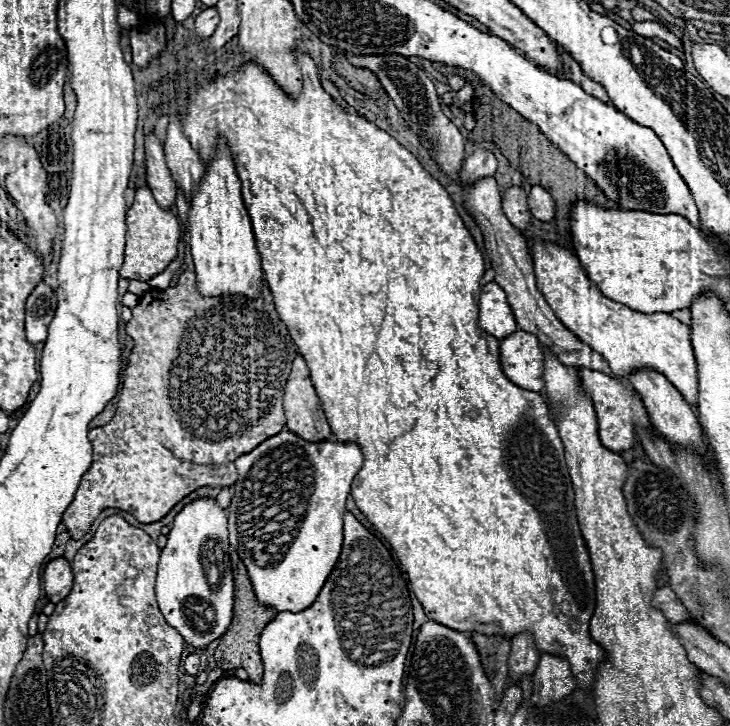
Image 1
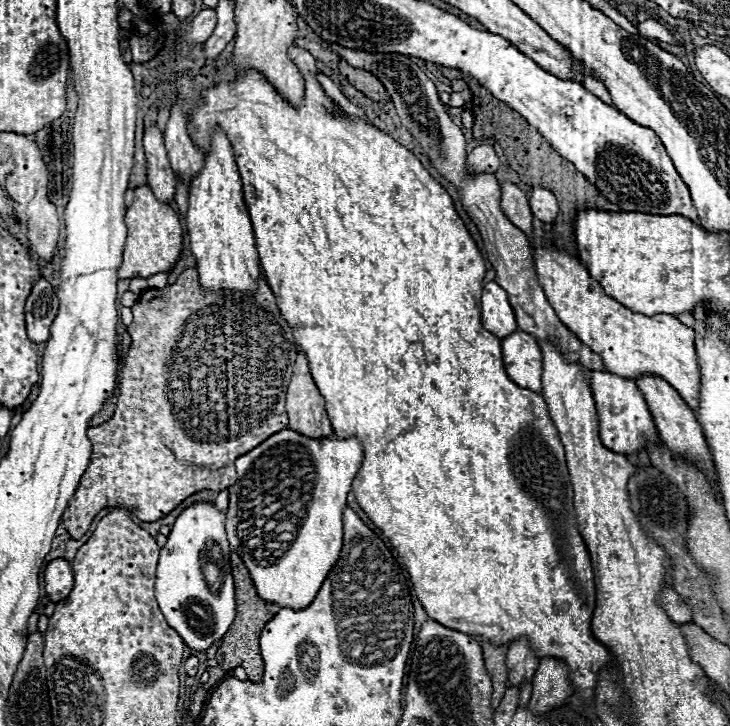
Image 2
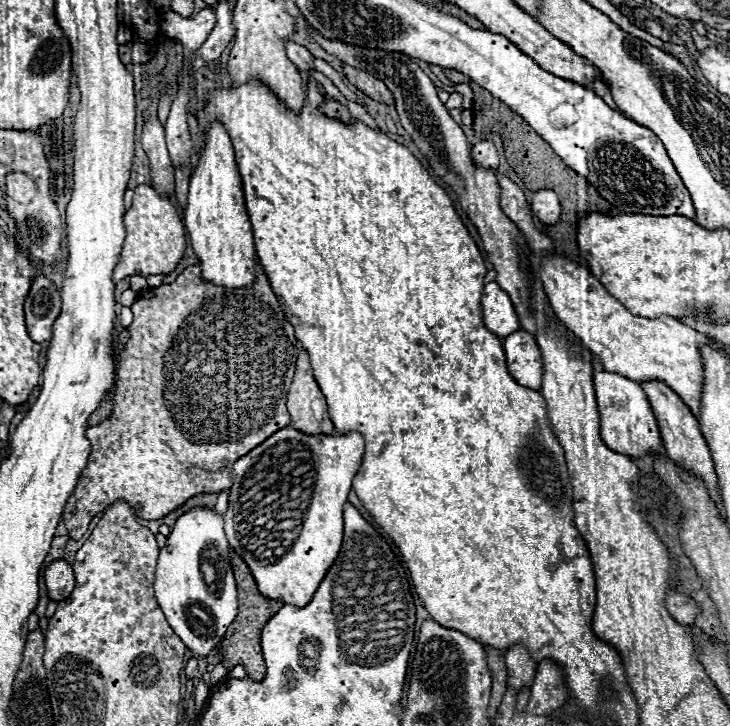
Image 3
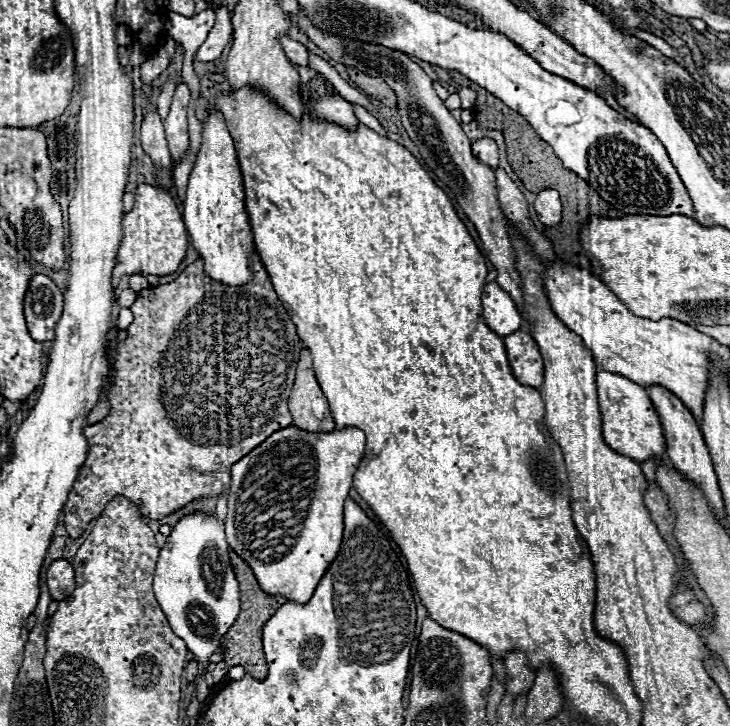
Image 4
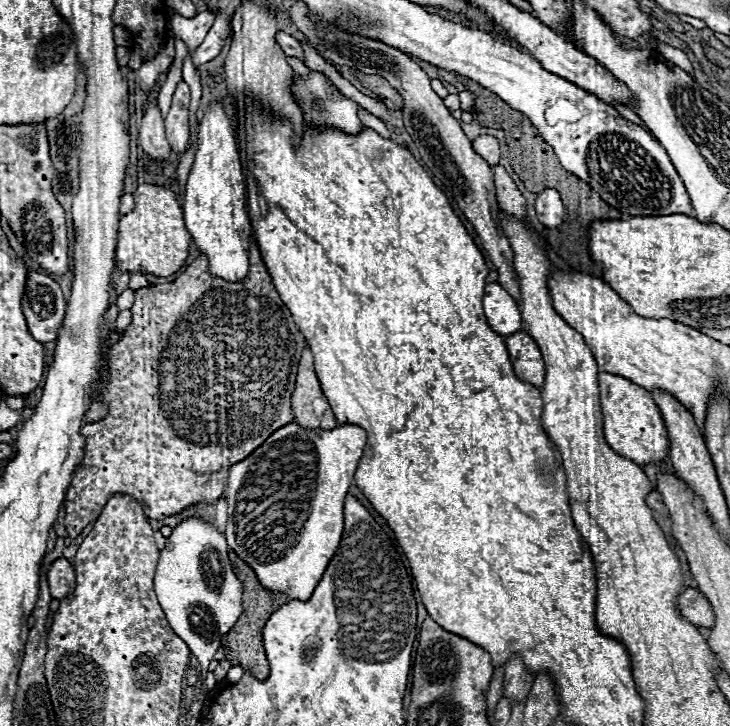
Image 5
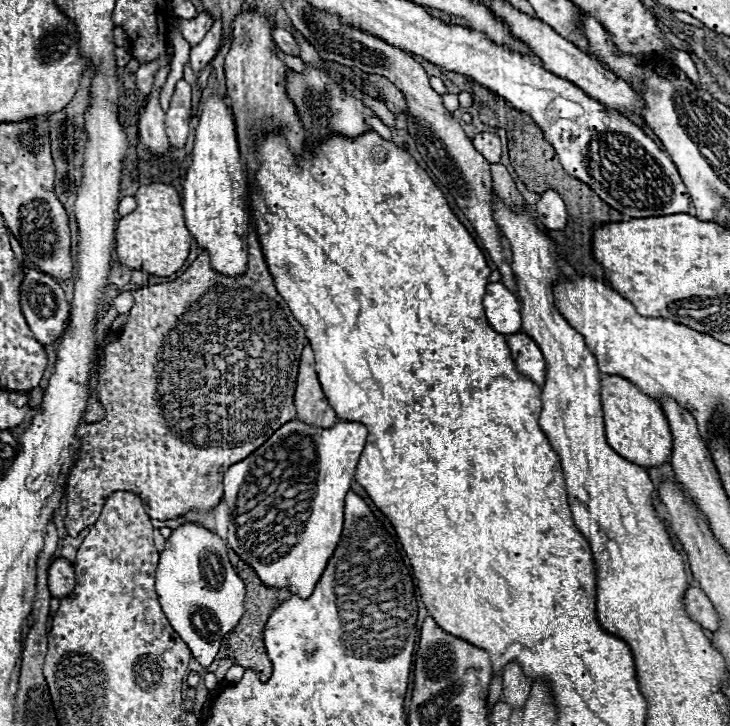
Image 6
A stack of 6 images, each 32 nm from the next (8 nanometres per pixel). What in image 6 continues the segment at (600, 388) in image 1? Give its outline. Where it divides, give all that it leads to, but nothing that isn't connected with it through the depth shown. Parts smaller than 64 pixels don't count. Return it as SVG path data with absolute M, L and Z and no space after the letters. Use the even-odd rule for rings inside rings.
M600 374L602 382L602 410L608 444L626 460L648 468L660 466L670 460L672 454L672 436L666 422L666 416L660 404L654 398L648 398L644 392L636 390L632 382L616 378L612 374Z

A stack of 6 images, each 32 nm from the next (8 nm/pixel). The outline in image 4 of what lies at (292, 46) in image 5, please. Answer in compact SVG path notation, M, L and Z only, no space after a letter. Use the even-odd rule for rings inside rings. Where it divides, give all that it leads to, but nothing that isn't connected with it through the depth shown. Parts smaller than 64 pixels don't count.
M282 36L282 46L288 54L288 58L294 62L294 64L300 64L304 68L308 68L308 50L304 46L300 46L298 42L290 40L288 36Z

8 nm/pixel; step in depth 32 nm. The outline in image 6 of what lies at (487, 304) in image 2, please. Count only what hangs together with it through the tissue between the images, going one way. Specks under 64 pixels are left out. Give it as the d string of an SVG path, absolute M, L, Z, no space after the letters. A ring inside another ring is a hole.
M496 282L496 284L488 284L486 286L486 294L484 294L484 310L486 310L486 318L488 324L508 336L508 334L516 334L516 330L520 330L522 320L520 320L520 302L518 298L504 288L504 284Z

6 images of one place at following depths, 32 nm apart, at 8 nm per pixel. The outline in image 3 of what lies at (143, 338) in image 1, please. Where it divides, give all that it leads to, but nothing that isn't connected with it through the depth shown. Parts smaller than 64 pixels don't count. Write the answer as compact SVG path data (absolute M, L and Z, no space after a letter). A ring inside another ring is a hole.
M194 264L194 266L186 268L176 278L176 282L164 284L160 288L142 290L138 300L132 304L132 312L134 312L134 322L128 326L130 342L118 354L118 364L116 364L118 370L116 370L116 386L112 388L112 398L114 398L112 416L108 420L104 420L102 424L90 426L86 430L86 436L92 444L92 452L90 452L88 464L76 484L76 490L68 498L68 504L64 508L64 524L68 528L70 538L74 538L74 540L78 540L86 534L90 520L98 512L102 512L108 504L112 504L120 498L126 500L128 506L132 506L142 520L160 520L196 494L202 494L202 492L216 492L218 494L218 492L226 490L228 486L232 486L232 470L222 470L222 468L232 468L232 464L240 456L248 454L252 448L260 446L260 442L264 442L274 432L278 432L290 424L290 414L286 410L286 394L292 384L294 364L296 364L298 352L302 350L302 344L296 340L294 326L286 320L272 288L270 288L270 282L260 266L258 266L256 282L252 288L220 288L220 286L204 284L202 276L200 276L200 266Z

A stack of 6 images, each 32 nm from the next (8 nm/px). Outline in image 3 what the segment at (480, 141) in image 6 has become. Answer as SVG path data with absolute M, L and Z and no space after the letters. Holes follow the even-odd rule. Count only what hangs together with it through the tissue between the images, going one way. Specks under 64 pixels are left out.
M478 142L472 152L470 152L472 162L476 162L476 166L484 166L486 170L496 170L498 168L498 154L492 142Z

